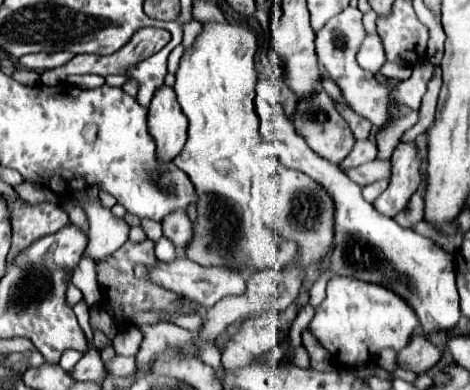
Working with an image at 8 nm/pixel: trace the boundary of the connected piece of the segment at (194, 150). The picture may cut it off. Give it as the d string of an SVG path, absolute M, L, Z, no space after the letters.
M224 20L224 22L204 22L202 26L202 32L196 36L194 44L184 52L182 60L180 60L180 68L176 72L176 84L174 84L174 90L178 94L178 102L182 106L182 112L186 114L188 118L188 140L186 140L186 146L182 148L182 152L174 158L174 164L182 170L186 170L186 174L190 174L190 180L194 182L196 190L198 190L198 196L200 196L200 204L198 204L198 224L196 224L196 230L194 230L194 238L190 242L190 250L186 250L186 256L198 264L204 264L204 266L228 266L228 268L238 268L238 264L246 264L248 258L246 254L242 252L242 246L240 246L240 230L244 230L244 216L248 212L248 202L250 202L250 178L252 174L244 174L246 172L246 162L250 160L250 148L258 142L262 142L260 134L258 134L258 116L254 114L254 98L256 98L256 82L258 82L258 72L256 72L256 52L258 52L258 40L254 36L254 32L246 26L246 24L240 24L240 22L230 22L230 20Z

